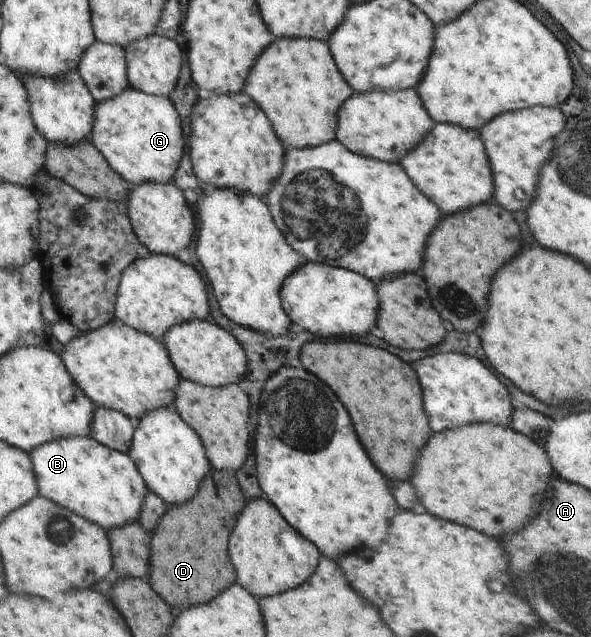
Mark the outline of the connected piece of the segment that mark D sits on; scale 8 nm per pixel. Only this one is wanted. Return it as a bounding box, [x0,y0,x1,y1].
[147,467,246,617]

